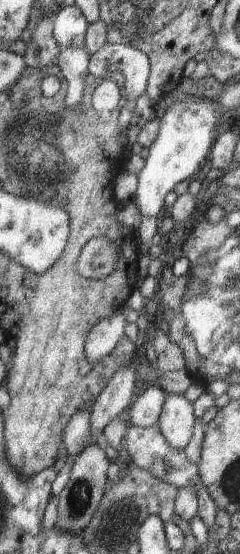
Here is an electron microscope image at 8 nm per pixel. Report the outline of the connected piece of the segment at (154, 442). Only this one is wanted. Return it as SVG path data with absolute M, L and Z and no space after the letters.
M158 424L145 429L129 425L121 446L131 465L147 470L151 472L153 477L159 478L165 483L170 483L177 488L185 486L194 487L195 492L197 492L197 500L199 500L198 516L206 524L208 531L215 526L217 505L215 505L215 502L213 502L213 499L209 496L207 489L201 482L201 477L198 475L198 465L190 462L183 451L179 451L169 445L169 442L160 432Z

